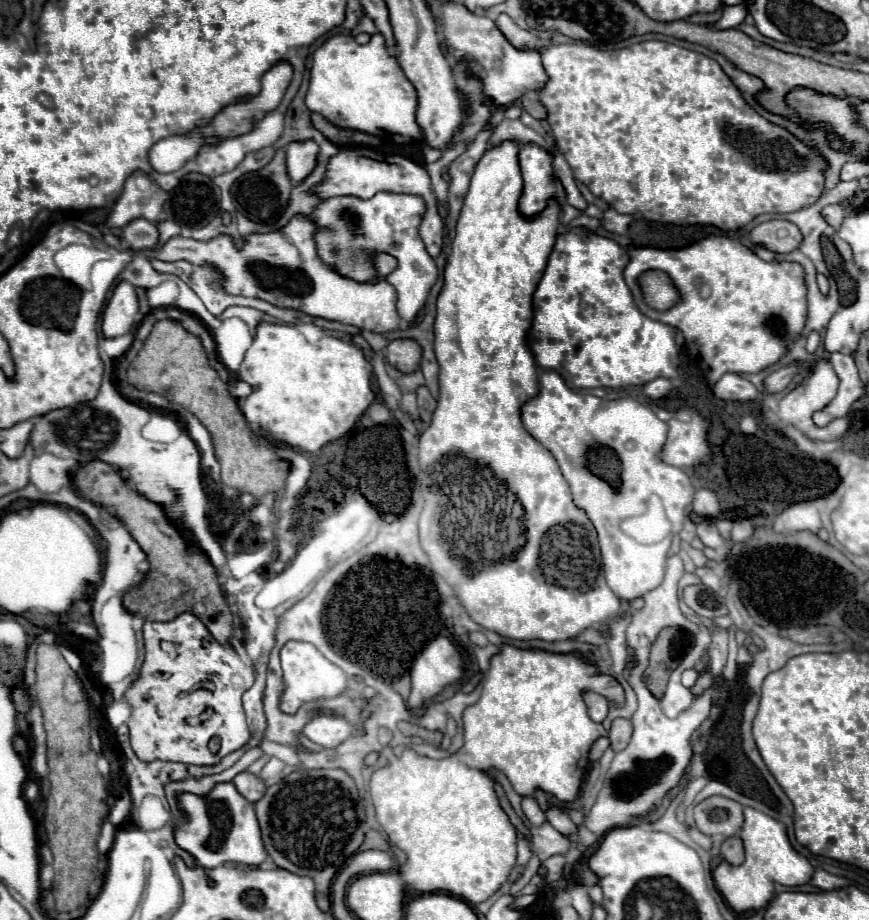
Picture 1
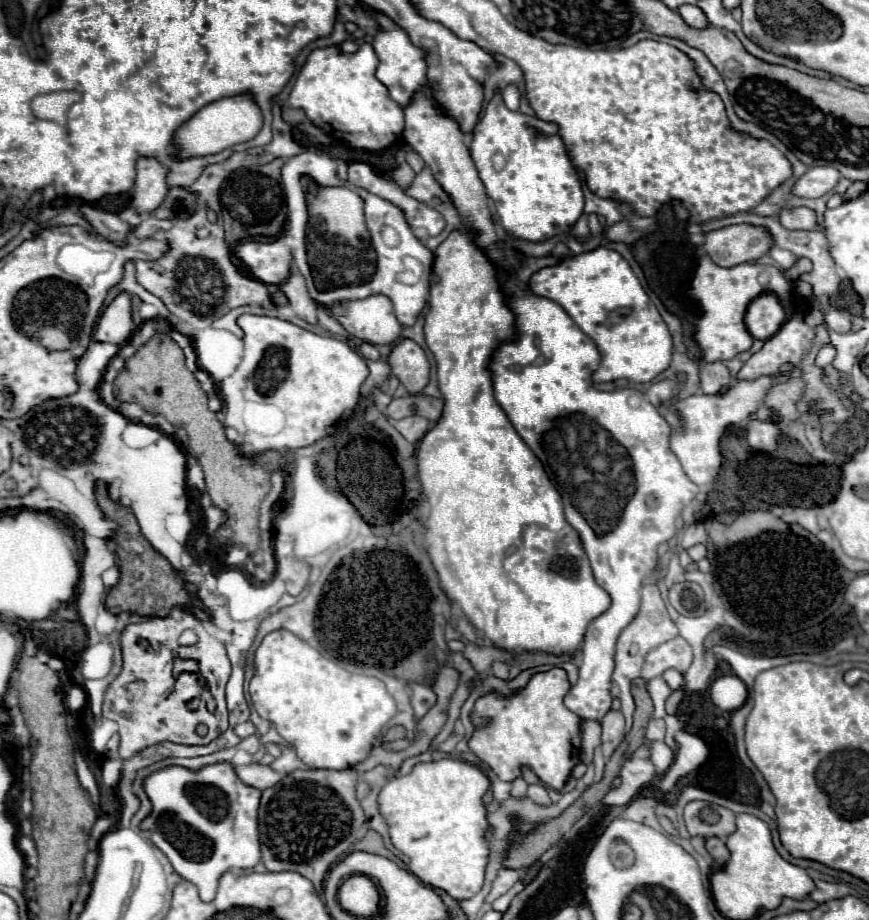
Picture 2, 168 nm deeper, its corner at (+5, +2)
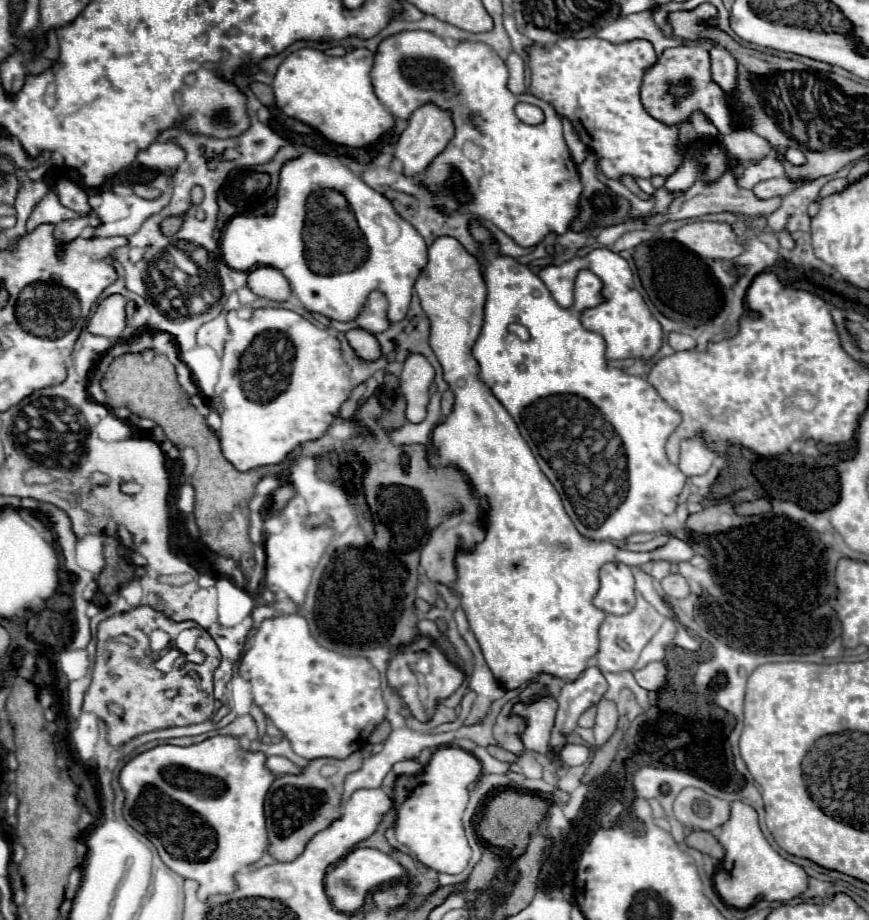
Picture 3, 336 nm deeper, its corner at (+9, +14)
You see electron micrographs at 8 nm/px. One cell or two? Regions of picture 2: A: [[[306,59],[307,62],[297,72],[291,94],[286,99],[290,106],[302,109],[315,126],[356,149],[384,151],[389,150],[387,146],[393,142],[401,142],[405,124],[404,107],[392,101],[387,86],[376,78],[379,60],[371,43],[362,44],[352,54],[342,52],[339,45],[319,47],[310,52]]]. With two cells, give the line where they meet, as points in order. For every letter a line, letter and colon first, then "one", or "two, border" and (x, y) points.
A: one

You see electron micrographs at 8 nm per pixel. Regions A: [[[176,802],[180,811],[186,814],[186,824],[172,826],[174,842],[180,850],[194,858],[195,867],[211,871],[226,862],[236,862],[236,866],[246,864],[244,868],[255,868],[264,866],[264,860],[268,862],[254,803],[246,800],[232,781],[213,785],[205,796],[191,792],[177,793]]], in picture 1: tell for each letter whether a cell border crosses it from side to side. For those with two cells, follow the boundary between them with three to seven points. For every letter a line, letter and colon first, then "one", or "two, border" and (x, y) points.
A: one

